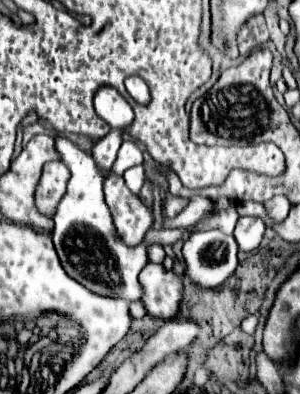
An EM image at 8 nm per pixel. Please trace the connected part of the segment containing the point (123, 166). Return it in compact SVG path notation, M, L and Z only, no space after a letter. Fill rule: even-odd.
M128 138L128 140L122 142L122 146L118 150L118 158L116 158L110 172L112 174L122 174L124 170L128 170L128 168L132 168L136 164L142 164L142 148L138 146L138 142Z

